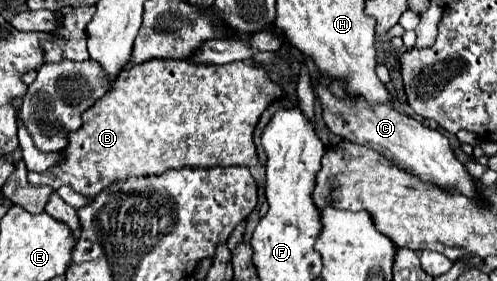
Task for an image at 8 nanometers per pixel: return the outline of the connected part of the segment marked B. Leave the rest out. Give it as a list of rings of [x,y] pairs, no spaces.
[[[149,60],[119,72],[109,92],[83,112],[83,126],[67,136],[67,146],[61,152],[59,164],[47,172],[29,172],[27,178],[35,186],[51,184],[55,190],[67,184],[75,192],[95,198],[109,184],[131,176],[159,176],[167,170],[181,170],[185,166],[251,168],[257,164],[253,130],[267,104],[279,96],[283,96],[283,90],[269,80],[263,68],[255,68],[249,62],[199,66],[189,60]]]

